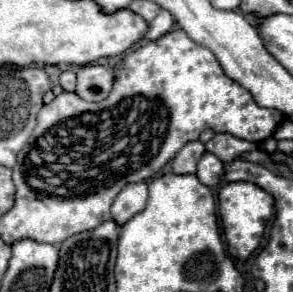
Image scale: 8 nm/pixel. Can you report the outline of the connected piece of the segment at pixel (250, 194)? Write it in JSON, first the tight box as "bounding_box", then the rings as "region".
{"bounding_box":[219,182,275,260],"region":[[[229,182],[219,190],[219,214],[223,222],[223,234],[227,250],[237,260],[247,260],[261,244],[267,220],[273,216],[275,200],[269,192],[251,182]]]}

